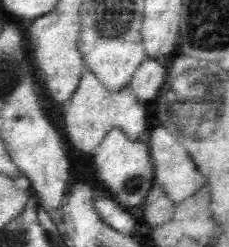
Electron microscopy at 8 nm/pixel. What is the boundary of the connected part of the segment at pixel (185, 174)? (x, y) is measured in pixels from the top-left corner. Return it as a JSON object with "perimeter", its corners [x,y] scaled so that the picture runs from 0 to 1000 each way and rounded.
{"perimeter":[[[721,510],[664,518],[655,567],[646,567],[646,607],[668,664],[668,749],[699,757],[747,814],[777,822],[873,769],[904,737],[900,721],[856,680],[838,636],[821,632],[821,615],[760,559],[751,534]]]}

